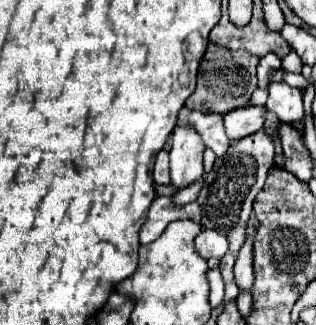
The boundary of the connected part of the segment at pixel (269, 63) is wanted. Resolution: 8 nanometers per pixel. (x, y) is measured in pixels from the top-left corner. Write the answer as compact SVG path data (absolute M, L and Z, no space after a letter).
M269 53L269 55L261 57L257 65L258 87L262 89L267 88L271 73L277 71L279 67L281 67L281 59L277 55Z

